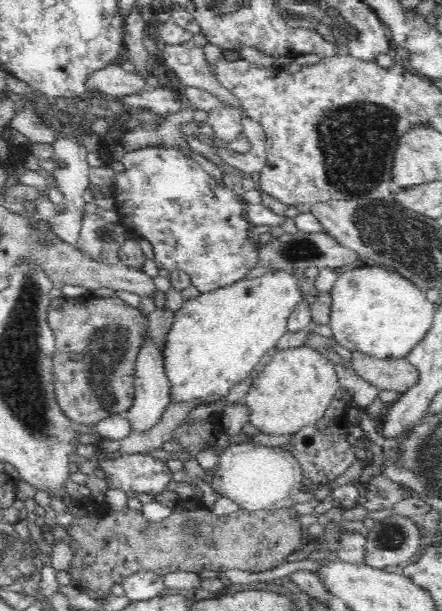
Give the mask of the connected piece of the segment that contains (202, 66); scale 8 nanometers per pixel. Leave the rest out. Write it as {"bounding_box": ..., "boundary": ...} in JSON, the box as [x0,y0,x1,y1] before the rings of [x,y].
{"bounding_box":[161,40,245,113],"boundary":[[[191,40],[179,45],[163,46],[161,55],[163,55],[163,68],[161,69],[172,69],[176,77],[179,77],[180,83],[205,89],[219,99],[220,103],[245,113],[242,111],[241,102],[237,96],[223,87],[223,84],[213,74],[203,47],[197,47]]]}

